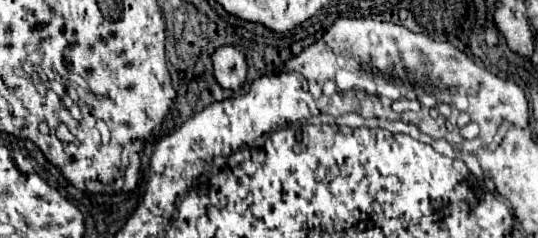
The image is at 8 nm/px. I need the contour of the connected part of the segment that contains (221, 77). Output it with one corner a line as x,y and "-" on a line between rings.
222,46
212,56
214,62
214,78
222,88
240,90
246,80
246,58
234,46

